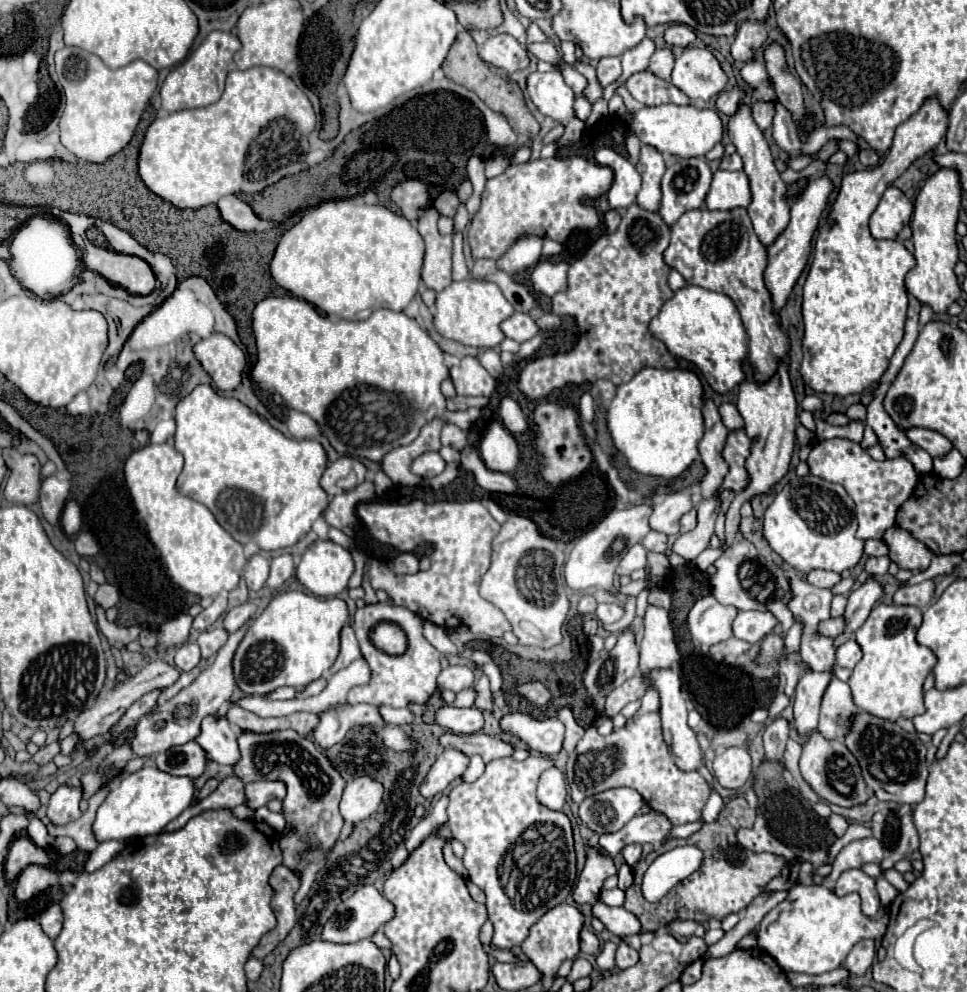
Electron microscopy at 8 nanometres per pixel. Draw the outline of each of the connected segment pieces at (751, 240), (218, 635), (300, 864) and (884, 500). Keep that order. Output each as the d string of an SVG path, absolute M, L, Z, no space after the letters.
M734 208L728 212L690 210L682 214L672 226L670 246L664 250L664 262L678 270L686 284L722 292L732 298L748 332L748 364L752 366L758 384L768 382L776 374L778 364L790 350L790 338L778 322L772 308L772 296L764 284L766 260L766 248L754 234L746 208Z
M216 626L216 628L210 628L206 632L202 632L198 636L198 644L200 644L200 650L202 650L202 658L212 658L228 640L228 632L222 628L222 626Z
M280 730L270 734L242 732L238 736L238 746L242 760L234 766L234 776L238 776L242 782L280 780L286 784L282 814L286 818L286 826L294 830L294 834L282 834L282 864L300 874L300 888L294 896L294 902L300 904L310 892L316 876L322 872L328 854L340 840L340 830L344 824L338 812L338 804L346 782L338 770L332 768L324 752L294 730Z
M842 438L818 442L810 452L808 466L814 476L842 484L852 496L858 514L858 538L862 540L882 540L882 534L896 522L896 512L900 504L910 498L914 486L918 484L918 474L908 460L894 458L876 462L864 448L860 448L860 444Z

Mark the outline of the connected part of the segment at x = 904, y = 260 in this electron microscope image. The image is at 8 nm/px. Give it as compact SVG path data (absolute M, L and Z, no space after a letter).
M936 96L926 98L922 108L898 126L894 144L880 166L862 170L862 172L852 172L842 178L842 186L832 206L832 212L828 214L826 222L818 228L814 258L804 282L803 360L800 372L802 372L803 381L814 392L826 392L826 394L838 394L838 396L862 394L882 378L898 342L902 340L906 308L908 308L904 276L908 274L908 270L916 266L916 260L898 240L874 240L868 230L868 218L874 212L874 206L878 206L886 186L890 186L914 160L934 150L938 142L946 136L948 116L950 116L950 110L946 110Z

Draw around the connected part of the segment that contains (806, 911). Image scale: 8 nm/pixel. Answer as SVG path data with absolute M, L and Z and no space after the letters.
M794 884L788 890L788 900L770 910L758 926L758 946L764 948L784 972L818 976L836 970L846 954L864 938L880 940L886 932L888 916L872 920L860 910L860 896L846 894L838 898L824 886Z

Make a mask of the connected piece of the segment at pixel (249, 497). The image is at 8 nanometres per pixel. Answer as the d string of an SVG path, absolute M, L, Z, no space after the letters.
M200 384L196 386L186 398L182 398L176 406L176 450L184 456L184 470L178 476L178 492L182 496L188 496L196 502L202 502L218 520L218 524L240 544L244 544L244 536L248 536L250 540L254 540L262 550L280 550L280 548L288 548L294 546L304 534L310 532L312 522L326 510L328 506L328 496L326 492L320 488L320 478L326 470L326 452L322 448L320 442L316 440L294 440L294 438L286 438L282 432L274 430L266 420L262 420L256 412L252 412L248 406L244 406L242 402L234 400L234 398L224 398L220 394L214 392L214 388L210 384Z

